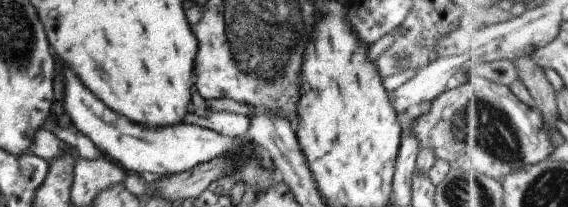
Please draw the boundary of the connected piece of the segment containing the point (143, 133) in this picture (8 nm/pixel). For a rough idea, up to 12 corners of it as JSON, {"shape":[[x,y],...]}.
{"shape":[[65,70],[75,128],[132,174],[251,149],[196,125],[143,128]]}

